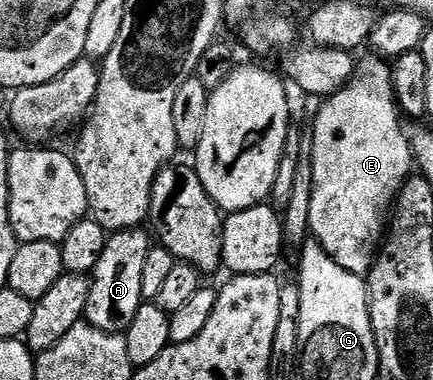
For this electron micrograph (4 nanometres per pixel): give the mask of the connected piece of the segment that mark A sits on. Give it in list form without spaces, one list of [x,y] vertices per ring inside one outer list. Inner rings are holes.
[[[143,227],[120,229],[108,236],[105,251],[101,251],[101,259],[89,277],[91,290],[85,314],[88,325],[101,331],[126,334],[129,323],[133,323],[137,311],[145,304],[141,295],[141,270],[145,268],[145,259],[153,247],[152,234],[145,230]]]

